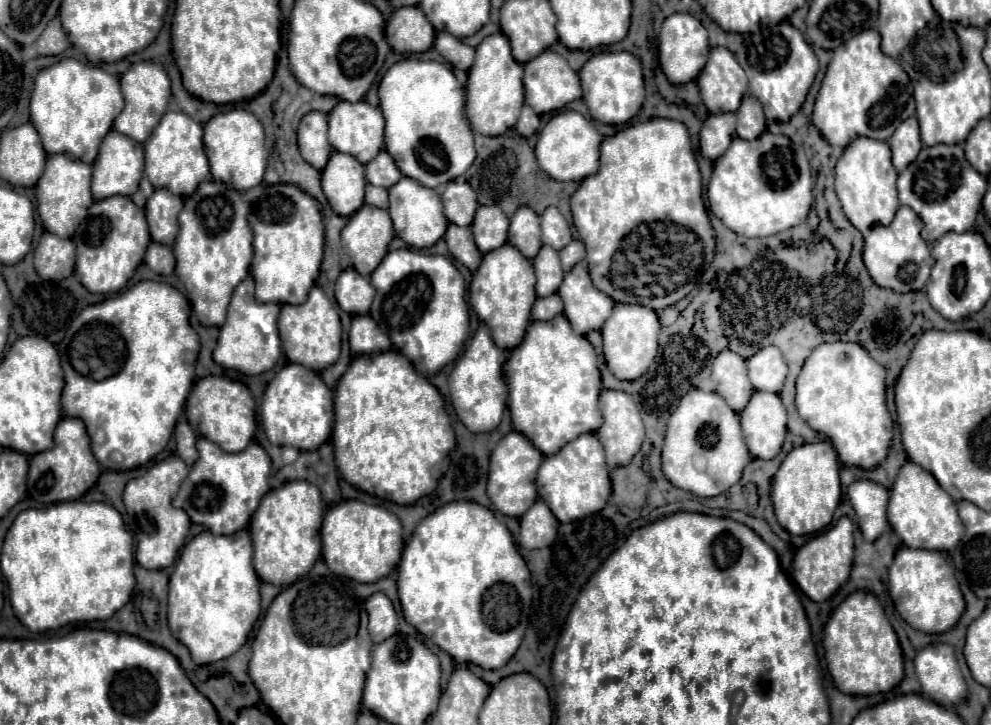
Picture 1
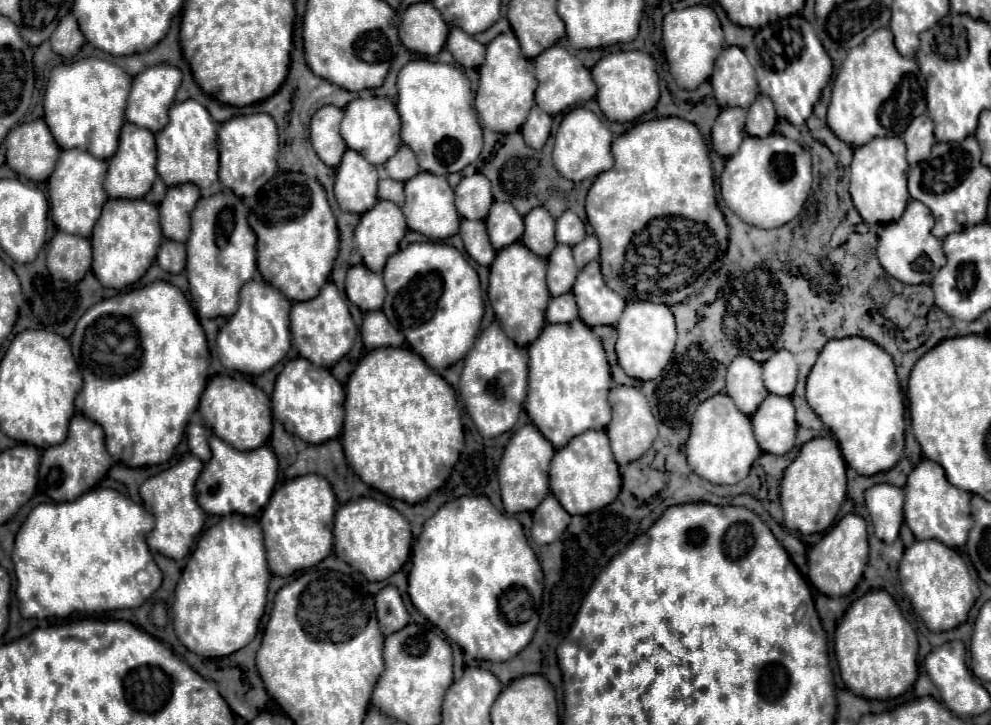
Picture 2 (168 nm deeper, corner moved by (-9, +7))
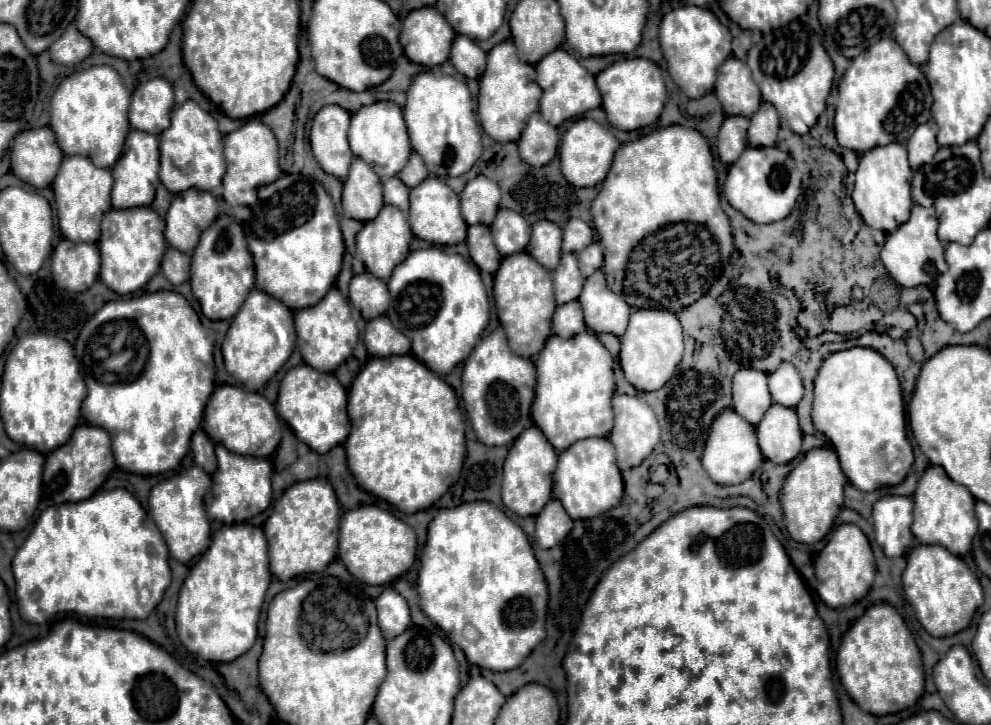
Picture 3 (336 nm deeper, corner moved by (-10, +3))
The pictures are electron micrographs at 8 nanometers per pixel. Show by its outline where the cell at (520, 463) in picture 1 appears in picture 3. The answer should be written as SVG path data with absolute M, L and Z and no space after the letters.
M532 425L522 431L522 435L514 441L504 461L504 479L502 479L502 503L506 509L520 517L538 515L542 507L552 497L552 473L556 469L558 455L554 447L546 441L542 431Z

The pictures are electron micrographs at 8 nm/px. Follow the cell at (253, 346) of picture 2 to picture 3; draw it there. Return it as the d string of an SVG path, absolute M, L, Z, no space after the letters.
M252 289L224 337L224 367L234 379L244 383L246 389L258 391L286 363L286 359L292 355L294 343L296 333L292 323L292 309L284 307L284 303L280 303L276 297L260 289Z

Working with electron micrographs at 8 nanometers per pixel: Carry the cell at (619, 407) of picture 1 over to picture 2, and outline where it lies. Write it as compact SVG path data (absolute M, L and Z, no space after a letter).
M615 387L609 391L609 403L613 407L613 431L611 423L607 425L607 435L611 441L611 451L615 455L615 461L619 465L631 463L639 459L643 453L647 453L657 437L657 423L651 413L651 407L645 399L645 395L635 387Z

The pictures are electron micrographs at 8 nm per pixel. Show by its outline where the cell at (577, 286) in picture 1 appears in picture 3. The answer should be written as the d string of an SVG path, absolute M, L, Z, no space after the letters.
M600 269L584 281L578 301L584 309L586 327L594 333L612 333L620 337L626 331L630 307L620 299L620 295L606 287L606 279Z

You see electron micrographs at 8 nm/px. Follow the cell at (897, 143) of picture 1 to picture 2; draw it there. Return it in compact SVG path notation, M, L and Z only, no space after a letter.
M919 115L919 119L913 119L903 133L903 141L907 145L907 161L913 167L915 163L921 163L931 155L931 147L935 143L933 137L933 121L927 115Z

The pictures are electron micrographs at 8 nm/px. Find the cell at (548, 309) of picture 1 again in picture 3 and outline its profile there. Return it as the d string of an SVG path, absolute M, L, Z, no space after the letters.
M568 301L564 305L558 305L552 317L552 333L560 335L564 339L582 333L586 329L582 319L582 307L578 301Z

